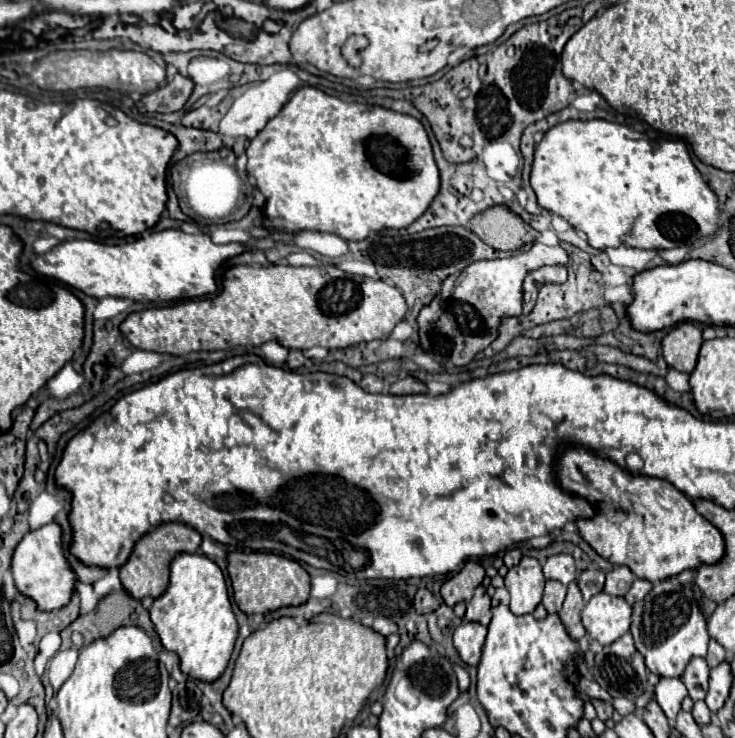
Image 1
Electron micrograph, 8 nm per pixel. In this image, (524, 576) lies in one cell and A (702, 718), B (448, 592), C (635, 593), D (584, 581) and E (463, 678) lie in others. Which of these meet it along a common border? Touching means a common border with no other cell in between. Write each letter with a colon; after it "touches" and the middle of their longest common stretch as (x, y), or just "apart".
A: apart
B: apart
C: apart
D: apart
E: apart

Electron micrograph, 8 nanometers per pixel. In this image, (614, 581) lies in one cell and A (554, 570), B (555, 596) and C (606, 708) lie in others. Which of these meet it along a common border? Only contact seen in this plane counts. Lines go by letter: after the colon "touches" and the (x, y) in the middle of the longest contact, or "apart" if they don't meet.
A: apart
B: apart
C: apart

